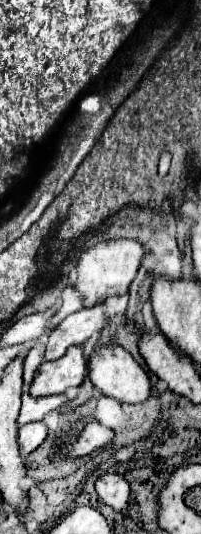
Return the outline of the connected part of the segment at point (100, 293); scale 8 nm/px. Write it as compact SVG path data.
M105 239L83 251L75 265L77 279L73 283L73 289L77 289L83 295L83 305L101 303L107 297L127 293L141 265L141 257L143 257L143 247L135 239Z

